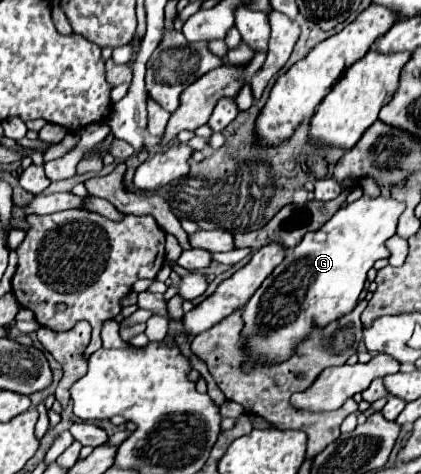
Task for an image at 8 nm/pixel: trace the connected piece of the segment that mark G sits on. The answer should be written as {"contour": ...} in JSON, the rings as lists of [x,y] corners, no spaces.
{"contour":[[[363,195],[355,203],[341,207],[321,229],[307,233],[297,247],[289,249],[281,265],[277,265],[243,307],[243,337],[251,357],[245,369],[251,369],[259,357],[265,357],[267,363],[285,361],[299,339],[305,339],[313,331],[313,321],[325,327],[325,323],[353,311],[367,271],[375,261],[389,259],[385,241],[395,235],[397,219],[403,211],[405,203],[401,201]]]}

